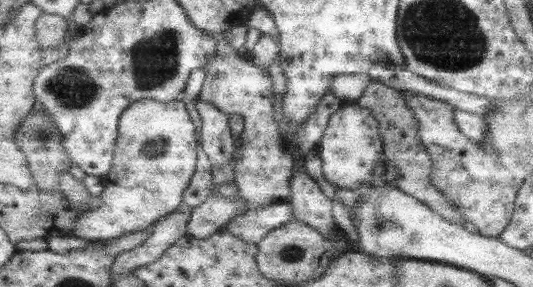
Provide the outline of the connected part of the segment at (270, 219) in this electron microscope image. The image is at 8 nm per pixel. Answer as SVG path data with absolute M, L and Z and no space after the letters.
M287 202L273 203L239 213L218 232L232 232L245 242L259 242L268 232L294 220L292 206Z

